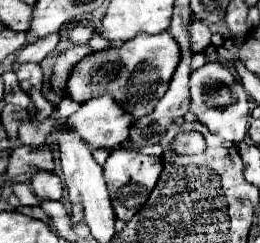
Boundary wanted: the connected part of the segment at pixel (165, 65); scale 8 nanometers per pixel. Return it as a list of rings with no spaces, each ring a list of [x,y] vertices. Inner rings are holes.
[[[140,33],[132,41],[126,41],[122,47],[96,51],[86,55],[72,71],[66,93],[76,101],[88,101],[98,95],[112,95],[134,119],[148,115],[160,97],[168,91],[168,81],[180,63],[180,47],[172,41],[170,33],[160,35]]]

